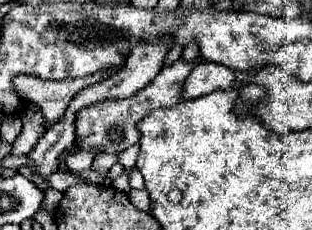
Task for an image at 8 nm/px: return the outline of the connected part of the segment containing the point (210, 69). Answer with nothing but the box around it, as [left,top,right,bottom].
[182,61,236,99]

